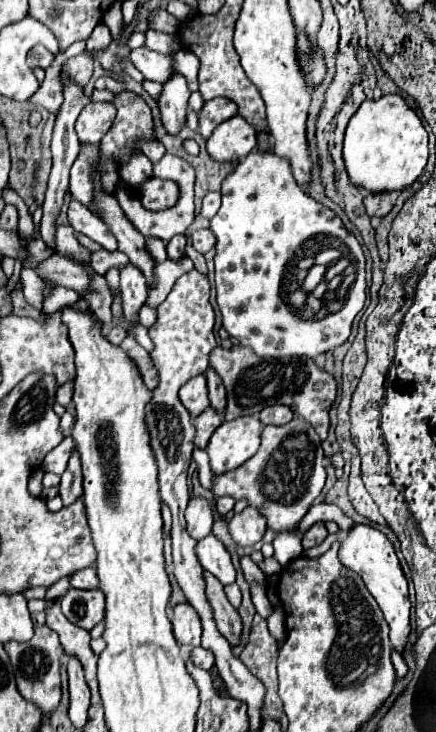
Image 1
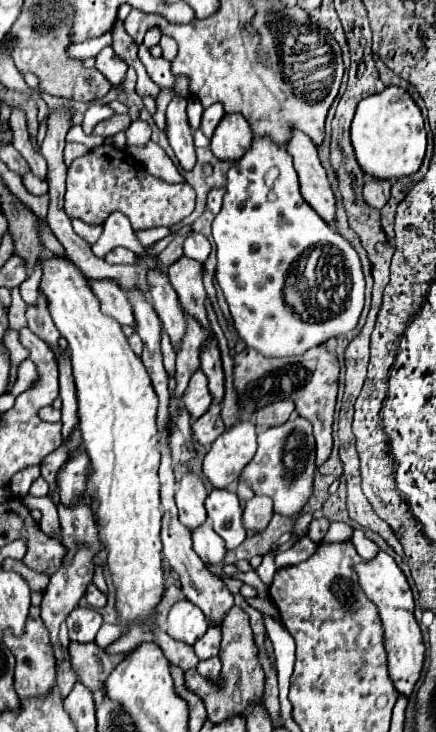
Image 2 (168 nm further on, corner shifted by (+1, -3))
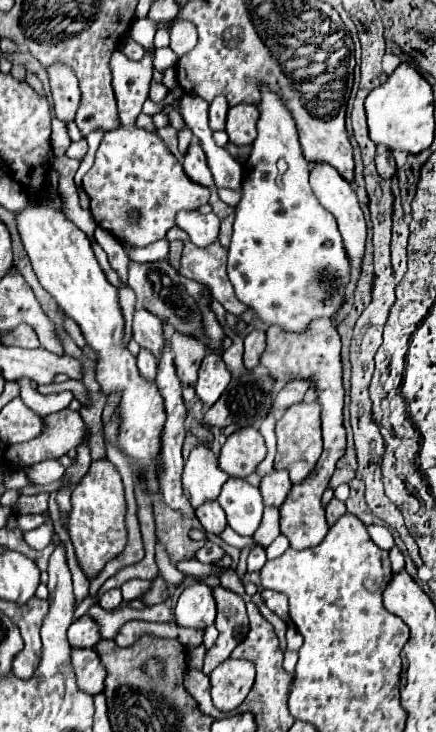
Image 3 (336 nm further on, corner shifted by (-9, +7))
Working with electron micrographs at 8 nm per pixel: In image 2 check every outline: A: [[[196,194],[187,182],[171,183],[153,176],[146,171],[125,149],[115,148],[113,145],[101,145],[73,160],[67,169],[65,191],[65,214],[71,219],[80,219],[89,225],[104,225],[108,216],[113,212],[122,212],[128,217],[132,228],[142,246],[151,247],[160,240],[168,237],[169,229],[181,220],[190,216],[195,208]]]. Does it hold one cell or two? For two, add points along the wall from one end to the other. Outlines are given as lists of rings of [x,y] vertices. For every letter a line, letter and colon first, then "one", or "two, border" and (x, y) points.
A: two, border (168, 228), (165, 225), (160, 225), (135, 231)

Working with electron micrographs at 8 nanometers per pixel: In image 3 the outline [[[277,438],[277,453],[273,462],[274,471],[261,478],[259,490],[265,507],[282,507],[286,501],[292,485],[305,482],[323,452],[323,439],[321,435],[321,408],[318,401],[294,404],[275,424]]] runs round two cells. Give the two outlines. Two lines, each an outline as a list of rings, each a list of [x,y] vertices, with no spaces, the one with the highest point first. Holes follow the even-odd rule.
[[[318,401],[294,404],[275,424],[277,438],[277,453],[273,462],[274,471],[287,470],[292,485],[305,482],[323,452],[323,439],[321,435],[321,408]]]
[[[273,471],[261,478],[261,481],[259,490],[263,498],[263,506],[273,506],[274,508],[280,509],[292,489],[288,471]]]

